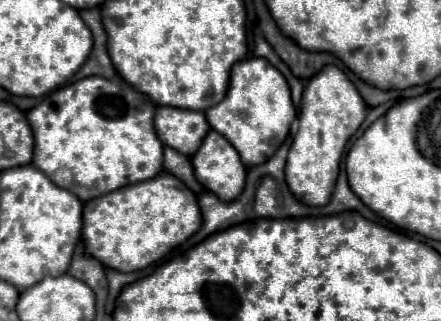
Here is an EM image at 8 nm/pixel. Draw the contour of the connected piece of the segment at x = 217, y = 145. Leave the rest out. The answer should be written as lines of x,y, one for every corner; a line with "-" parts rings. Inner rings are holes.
210,130
202,148
192,156
192,164
198,182
220,200
236,200
244,190
246,166
236,148
216,130

